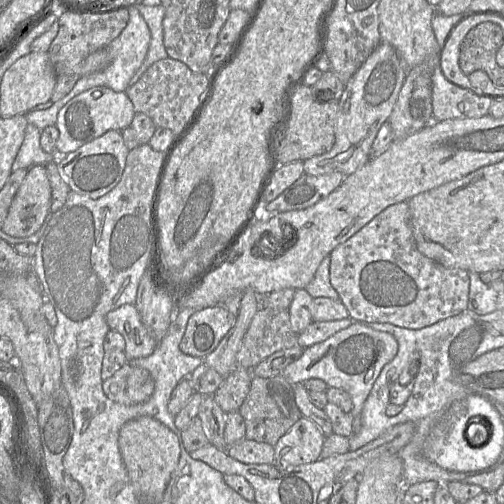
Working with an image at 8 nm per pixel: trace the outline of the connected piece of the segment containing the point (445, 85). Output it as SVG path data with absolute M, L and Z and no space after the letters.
M439 65L434 66L431 83L433 121L485 116L495 99L473 86L469 90L451 83Z

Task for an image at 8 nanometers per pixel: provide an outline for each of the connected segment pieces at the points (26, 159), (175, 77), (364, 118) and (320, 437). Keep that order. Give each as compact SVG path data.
M28 123L25 129L24 140L19 148L12 165L12 171L29 169L34 165L47 165L58 160L58 153L47 153L40 145L41 130L35 125Z
M168 57L154 63L135 85L128 87L126 94L133 104L135 113L146 114L152 119L156 128L167 128L176 136L194 117L209 85L209 70L207 73L195 73L181 61Z
M381 42L346 83L338 102L336 137L332 149L305 161L304 173L323 175L341 172L349 176L373 157L372 145L381 126L389 119L401 90L407 68L388 43Z
M300 418L274 445L273 465L287 468L321 458L325 436L312 420Z

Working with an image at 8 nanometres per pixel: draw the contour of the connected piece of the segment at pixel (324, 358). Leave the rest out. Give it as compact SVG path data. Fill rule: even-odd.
M354 322L326 340L304 348L301 357L290 363L281 376L292 385L317 378L323 380L328 387L348 392L352 398L350 411L353 418L352 428L353 432L356 432L361 427L363 407L374 382L383 367L395 357L397 351L398 342L393 335L374 330L362 322Z

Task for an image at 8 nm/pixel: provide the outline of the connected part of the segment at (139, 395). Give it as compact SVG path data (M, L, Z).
M128 362L104 380L102 388L113 402L131 406L147 401L154 392L155 382L148 370Z

